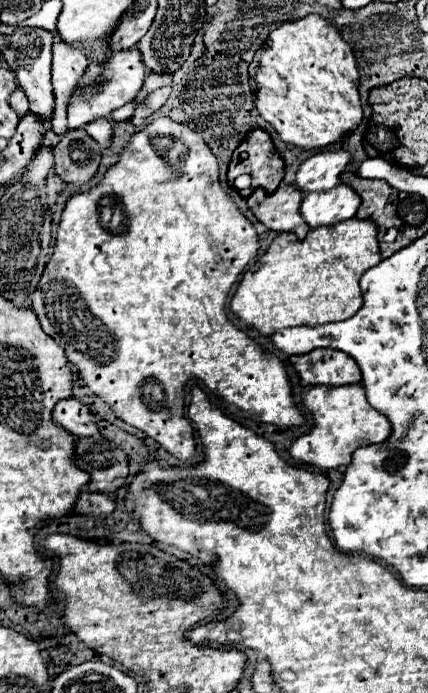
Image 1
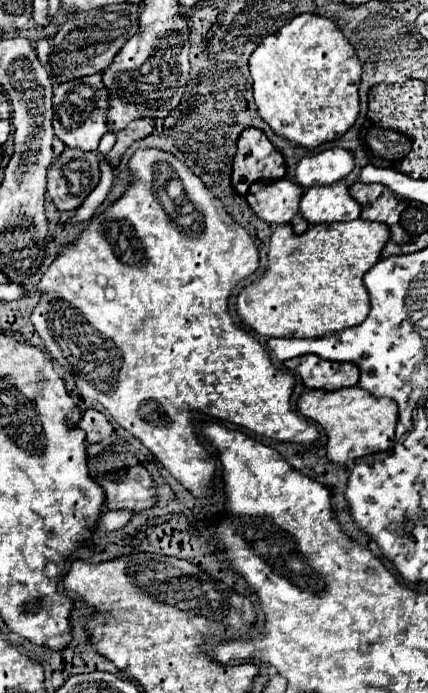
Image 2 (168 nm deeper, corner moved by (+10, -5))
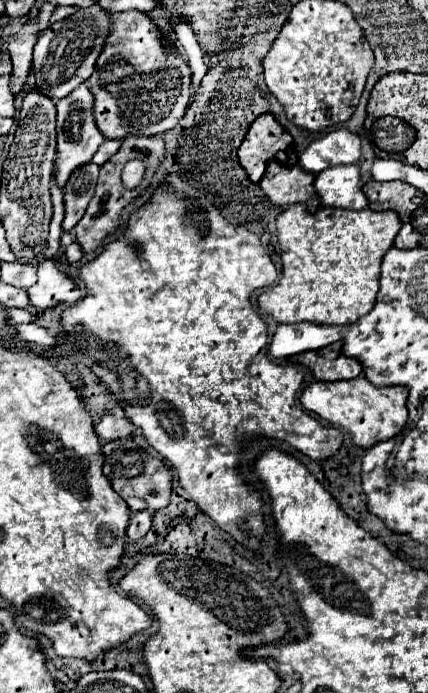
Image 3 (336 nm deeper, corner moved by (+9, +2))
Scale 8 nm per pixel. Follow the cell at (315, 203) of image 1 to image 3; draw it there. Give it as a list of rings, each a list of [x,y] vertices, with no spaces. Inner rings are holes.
[[[340,165],[338,169],[326,169],[314,179],[316,195],[326,207],[342,209],[366,209],[368,199],[362,191],[358,165]]]

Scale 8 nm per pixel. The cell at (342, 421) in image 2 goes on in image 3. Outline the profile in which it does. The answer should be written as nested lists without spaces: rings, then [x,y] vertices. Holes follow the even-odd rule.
[[[362,375],[350,381],[336,381],[336,383],[322,383],[312,381],[300,395],[300,403],[314,411],[318,417],[326,419],[334,427],[342,427],[350,433],[354,445],[362,449],[370,449],[380,441],[388,441],[402,431],[408,419],[406,409],[406,387],[374,387]]]

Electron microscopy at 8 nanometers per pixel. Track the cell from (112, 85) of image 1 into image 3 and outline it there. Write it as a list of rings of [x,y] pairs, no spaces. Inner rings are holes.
[[[82,83],[68,97],[60,99],[56,103],[56,109],[58,109],[58,123],[56,123],[56,133],[58,133],[58,155],[56,155],[58,185],[64,187],[70,173],[78,165],[84,165],[86,161],[92,159],[92,155],[102,145],[104,135],[100,133],[100,129],[96,125],[96,119],[94,119],[94,95],[92,95],[88,83]]]

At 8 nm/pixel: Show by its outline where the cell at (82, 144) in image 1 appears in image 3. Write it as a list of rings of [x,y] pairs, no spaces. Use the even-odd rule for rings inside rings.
[[[96,163],[80,165],[70,175],[70,179],[64,187],[64,207],[66,207],[66,215],[64,215],[64,223],[62,223],[64,231],[72,231],[72,227],[82,219],[82,213],[86,211],[86,205],[90,203],[90,199],[94,195],[96,179],[98,179]]]

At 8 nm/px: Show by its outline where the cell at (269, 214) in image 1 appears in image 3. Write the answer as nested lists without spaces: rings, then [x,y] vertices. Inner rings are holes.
[[[270,161],[260,187],[270,203],[278,207],[304,203],[312,207],[312,211],[316,211],[320,207],[320,201],[318,197],[314,197],[314,189],[310,189],[312,181],[314,177],[310,177],[310,173],[302,173],[298,165],[280,167],[276,161]]]

